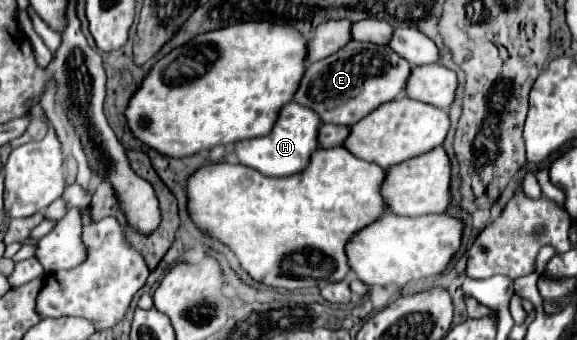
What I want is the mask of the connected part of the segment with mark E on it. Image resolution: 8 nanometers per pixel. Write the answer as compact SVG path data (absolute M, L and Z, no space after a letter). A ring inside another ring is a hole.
M349 42L333 56L309 64L305 76L293 94L293 100L305 108L311 108L321 116L321 122L351 126L365 118L379 104L395 100L403 94L411 66L405 58L395 54L385 44L373 42Z

